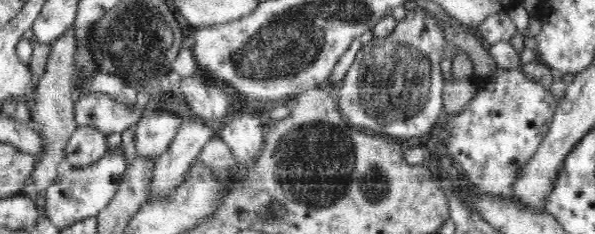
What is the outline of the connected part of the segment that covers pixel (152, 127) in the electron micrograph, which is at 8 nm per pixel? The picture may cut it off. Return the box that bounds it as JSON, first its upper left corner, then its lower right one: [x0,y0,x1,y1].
[135,108,182,158]

